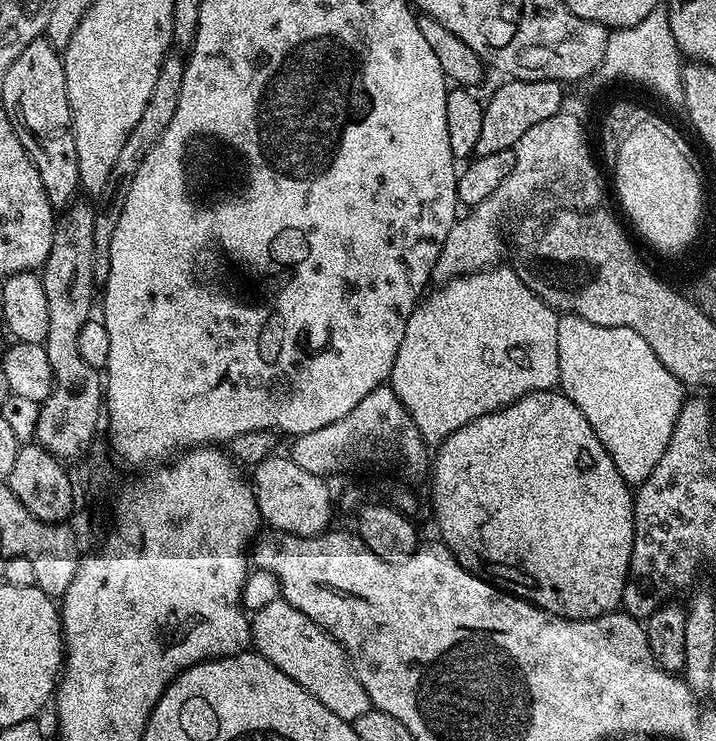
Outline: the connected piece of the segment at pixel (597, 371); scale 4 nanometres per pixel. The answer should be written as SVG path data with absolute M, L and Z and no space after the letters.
M567 314L561 315L558 322L558 374L559 391L568 396L582 414L586 414L602 446L612 456L618 474L622 474L629 486L646 482L674 434L680 407L686 399L685 385L674 378L662 362L658 362L658 354L650 350L642 334L634 334L629 328L594 326L594 322L586 322L586 318Z

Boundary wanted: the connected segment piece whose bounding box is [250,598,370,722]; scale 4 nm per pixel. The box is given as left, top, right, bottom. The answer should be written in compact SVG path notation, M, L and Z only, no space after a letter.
M283 598L271 600L266 606L255 609L251 617L252 642L255 651L292 676L298 686L305 688L326 710L338 714L338 718L355 722L370 707L368 695L358 682L344 647L328 632L323 632L313 620L308 620L297 608L291 608Z

